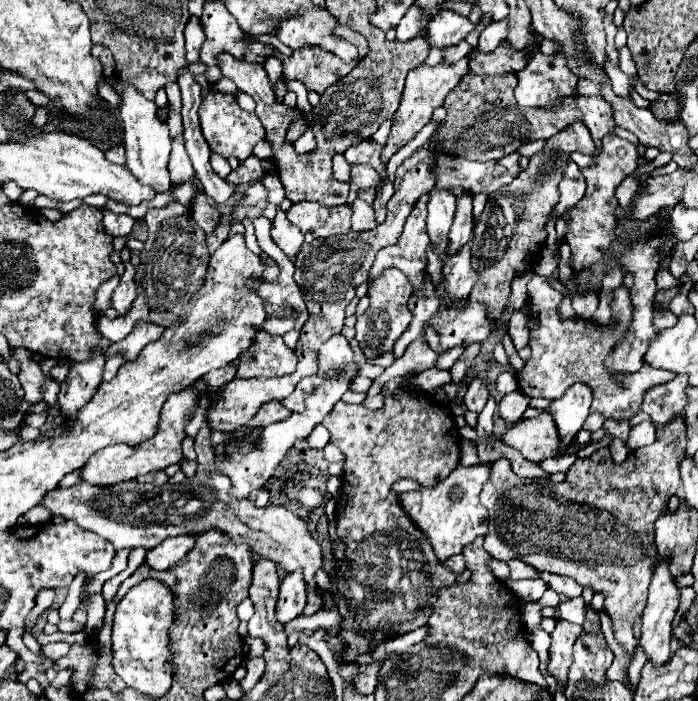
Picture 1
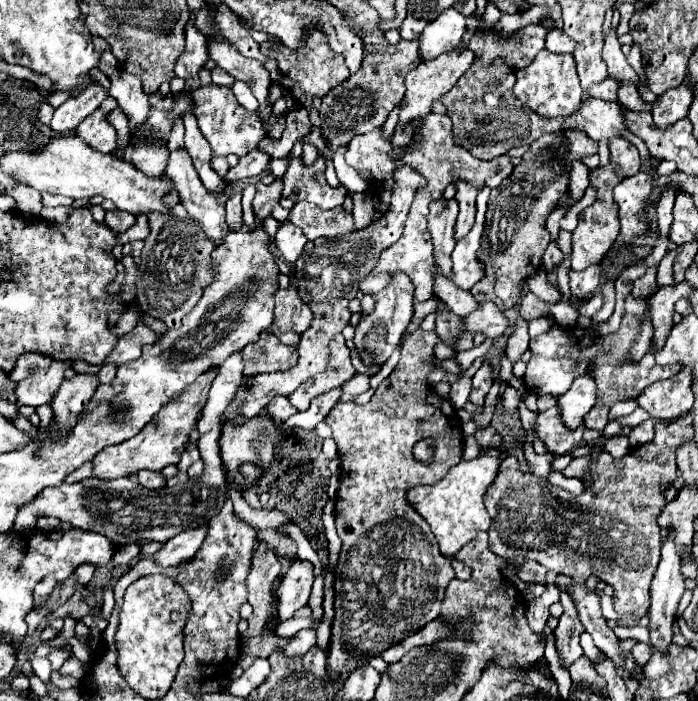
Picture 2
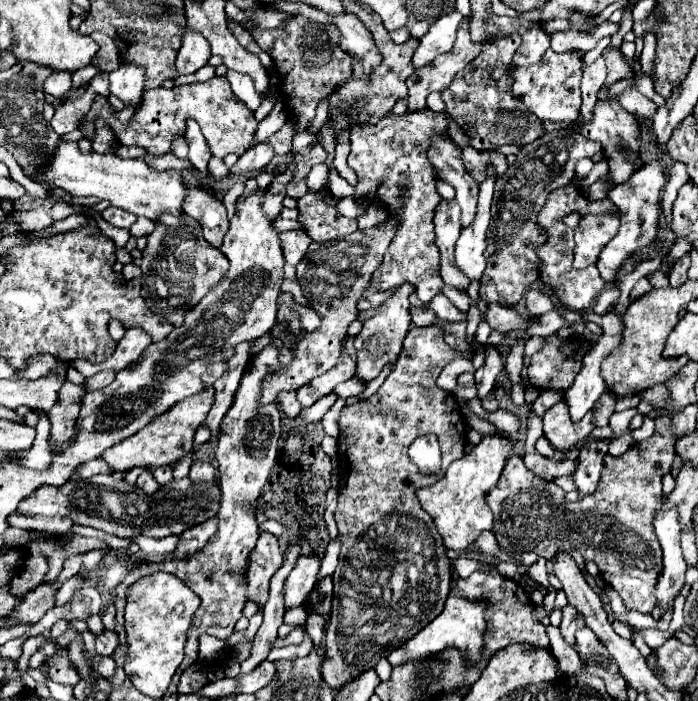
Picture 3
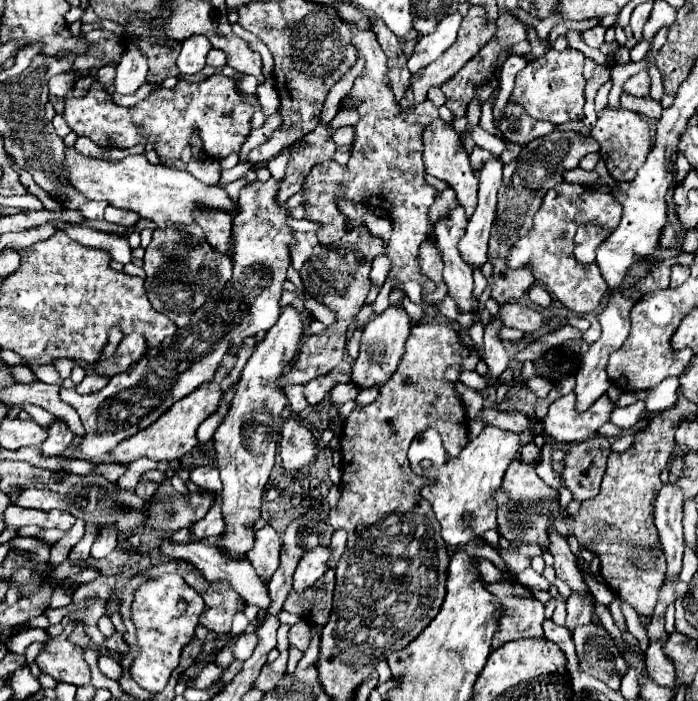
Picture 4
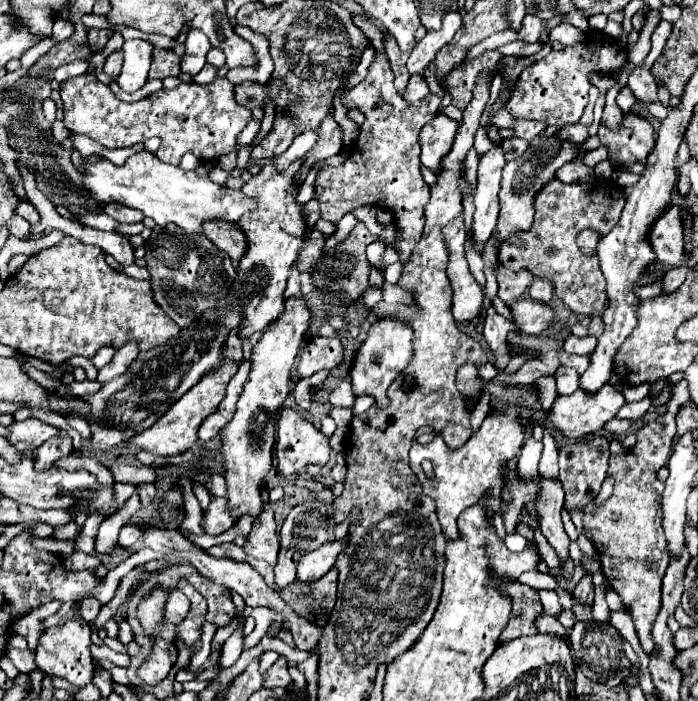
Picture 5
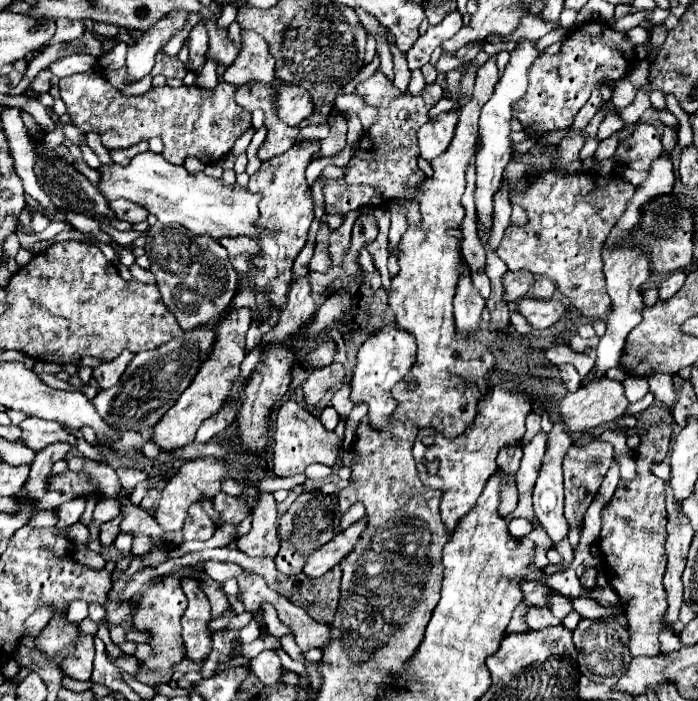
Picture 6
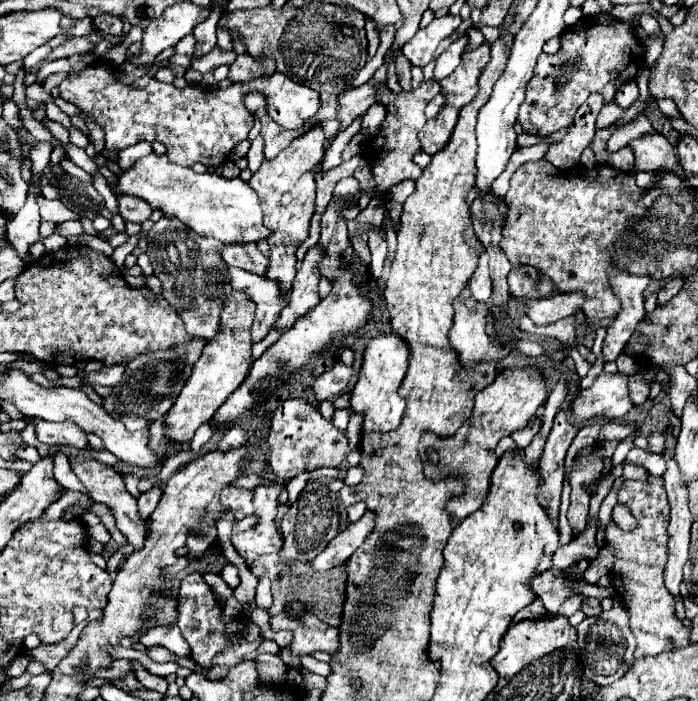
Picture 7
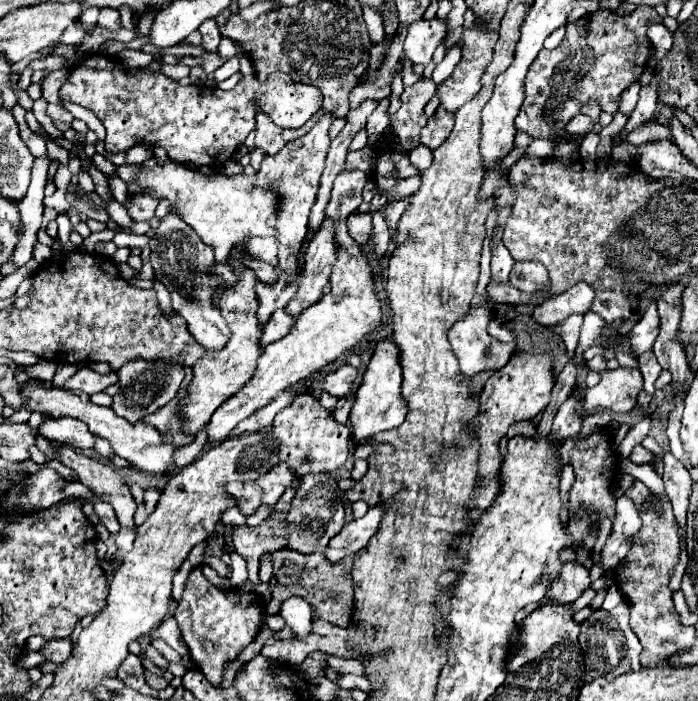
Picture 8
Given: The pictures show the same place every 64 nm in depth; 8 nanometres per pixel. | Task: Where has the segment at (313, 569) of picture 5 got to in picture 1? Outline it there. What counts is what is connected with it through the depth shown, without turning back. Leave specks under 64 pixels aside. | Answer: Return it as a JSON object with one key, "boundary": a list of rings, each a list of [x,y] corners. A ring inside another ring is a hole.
{"boundary":[[[288,572],[280,582],[280,596],[276,604],[276,618],[284,624],[300,616],[306,606],[306,584],[300,572]]]}

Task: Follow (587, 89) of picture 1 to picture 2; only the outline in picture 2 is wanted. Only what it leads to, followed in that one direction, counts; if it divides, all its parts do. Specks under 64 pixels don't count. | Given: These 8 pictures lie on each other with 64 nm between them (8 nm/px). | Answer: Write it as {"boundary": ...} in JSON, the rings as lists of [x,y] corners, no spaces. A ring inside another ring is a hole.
{"boundary":[[[607,77],[602,83],[593,84],[590,87],[590,95],[594,98],[615,101],[617,99],[617,90],[619,82]]]}

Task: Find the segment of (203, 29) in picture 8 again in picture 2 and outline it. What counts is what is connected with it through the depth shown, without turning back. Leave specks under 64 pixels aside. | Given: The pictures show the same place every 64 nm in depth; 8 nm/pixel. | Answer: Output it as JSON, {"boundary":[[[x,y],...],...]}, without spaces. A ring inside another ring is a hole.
{"boundary":[[[190,20],[186,26],[186,48],[184,52],[178,56],[176,60],[176,76],[186,78],[186,84],[190,88],[196,88],[200,84],[198,80],[198,70],[206,64],[206,60],[210,58],[208,54],[208,42],[206,36],[194,26],[194,22]]]}

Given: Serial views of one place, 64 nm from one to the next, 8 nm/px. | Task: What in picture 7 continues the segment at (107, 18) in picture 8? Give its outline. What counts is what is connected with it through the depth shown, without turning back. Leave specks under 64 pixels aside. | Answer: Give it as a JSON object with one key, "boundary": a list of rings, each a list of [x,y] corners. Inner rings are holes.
{"boundary":[[[96,16],[94,18],[94,26],[106,34],[120,34],[122,32],[122,20],[116,16]]]}

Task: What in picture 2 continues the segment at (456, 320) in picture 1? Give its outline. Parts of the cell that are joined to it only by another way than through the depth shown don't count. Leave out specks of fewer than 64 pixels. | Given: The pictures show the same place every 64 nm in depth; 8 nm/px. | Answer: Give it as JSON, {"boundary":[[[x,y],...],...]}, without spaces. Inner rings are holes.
{"boundary":[[[482,302],[478,306],[478,310],[470,312],[464,318],[464,330],[470,332],[480,332],[486,338],[498,338],[502,336],[506,330],[510,328],[510,320],[506,318],[506,314],[502,310],[496,308],[496,304],[492,302]]]}

